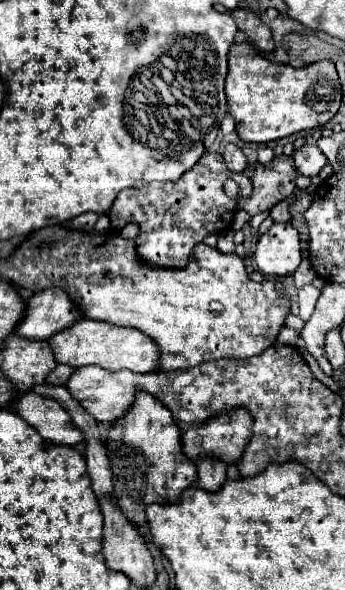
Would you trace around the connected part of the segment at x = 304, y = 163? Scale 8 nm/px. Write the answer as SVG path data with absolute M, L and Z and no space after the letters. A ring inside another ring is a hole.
M305 144L301 150L297 150L293 154L293 160L295 160L295 168L299 170L299 174L309 176L309 178L317 176L323 170L323 166L327 164L321 150L313 144Z

